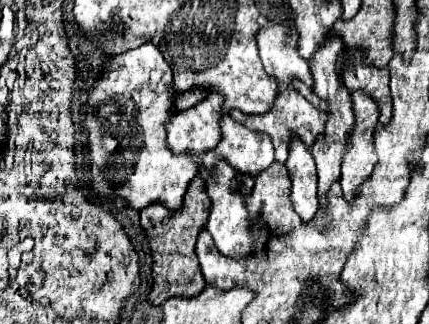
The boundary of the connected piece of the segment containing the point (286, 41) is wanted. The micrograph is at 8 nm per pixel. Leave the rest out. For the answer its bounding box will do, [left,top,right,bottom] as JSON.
[257,21,313,87]

